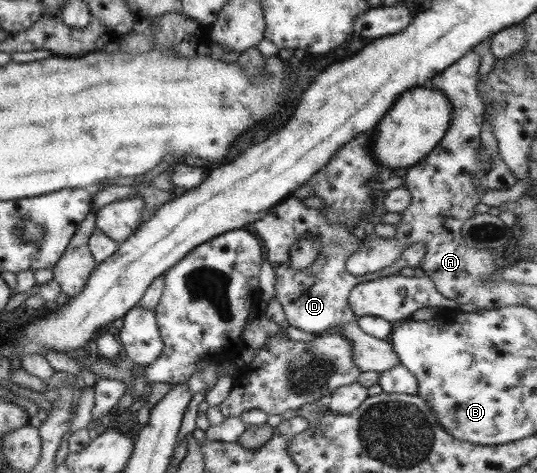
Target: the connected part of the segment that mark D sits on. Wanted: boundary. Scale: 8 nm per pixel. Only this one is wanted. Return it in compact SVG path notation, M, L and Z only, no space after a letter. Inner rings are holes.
M290 195L281 200L259 220L252 222L252 227L260 241L264 243L266 261L275 271L274 298L282 306L289 325L300 331L313 333L314 336L326 334L326 331L340 327L337 333L343 335L351 343L352 363L360 372L380 373L399 363L390 343L370 337L358 327L357 317L350 311L347 297L350 290L359 283L394 275L402 268L417 267L425 254L422 242L406 244L390 265L378 271L371 274L350 275L346 271L345 263L351 254L361 247L361 240L339 223L330 225L319 214L318 209L306 208L295 196ZM298 238L310 238L321 243L315 262L302 271L296 271L288 265L289 247Z

